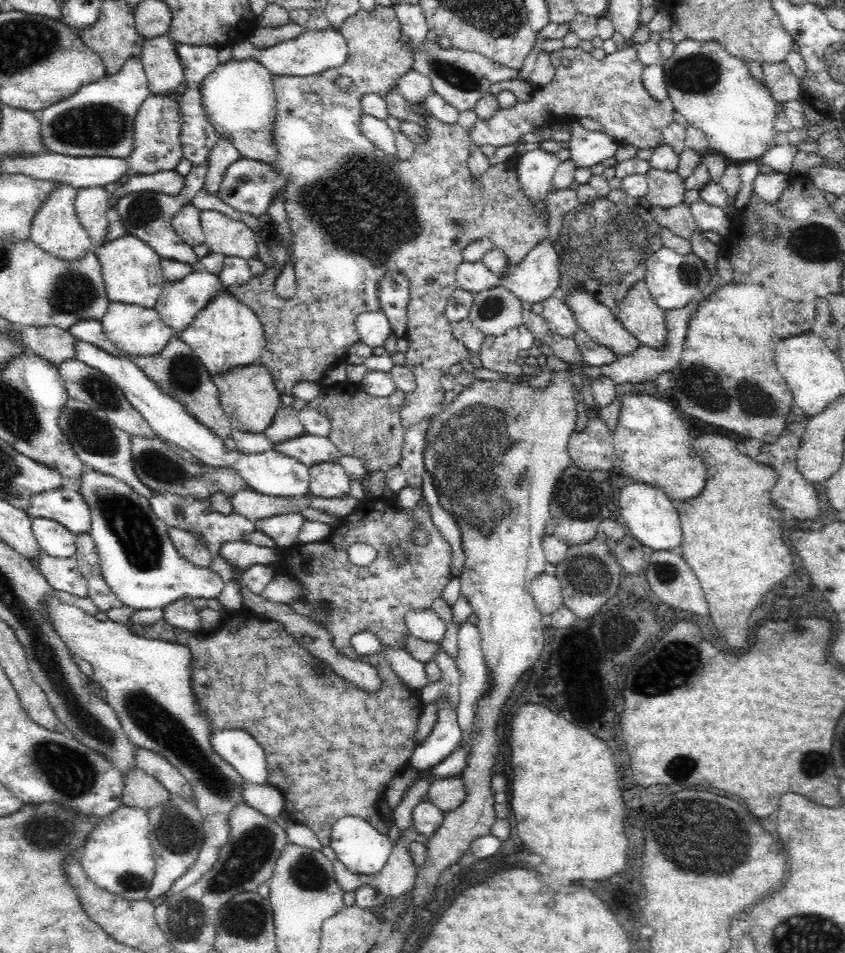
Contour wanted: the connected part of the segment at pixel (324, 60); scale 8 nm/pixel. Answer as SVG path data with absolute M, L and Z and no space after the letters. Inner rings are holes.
M330 28L323 31L304 32L292 40L274 43L270 48L262 50L245 39L229 47L229 51L229 58L237 61L255 57L272 75L276 76L310 76L324 72L328 68L342 66L348 58L348 47L341 31Z

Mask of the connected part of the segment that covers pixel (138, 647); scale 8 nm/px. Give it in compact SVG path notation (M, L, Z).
M54 594L47 600L47 606L50 606L50 620L57 628L60 638L63 638L73 654L88 660L94 668L94 680L105 688L107 692L105 699L121 720L120 724L124 734L138 747L154 751L168 759L170 764L187 778L190 786L193 786L197 810L204 818L204 845L200 848L200 855L196 862L179 880L173 883L171 890L150 900L157 907L169 896L183 892L192 884L199 882L212 870L211 868L218 860L220 850L228 841L227 819L229 813L238 802L242 802L243 778L210 747L210 736L214 730L208 725L208 719L204 717L204 713L200 713L200 705L196 703L196 697L192 695L192 687L190 687L191 658L188 647L184 647L183 644L172 644L164 640L136 636L124 623L117 623L110 619L105 622L98 621L94 615L89 616L80 608L60 603Z

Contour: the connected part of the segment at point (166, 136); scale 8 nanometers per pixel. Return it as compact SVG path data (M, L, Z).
M175 90L165 94L150 94L136 113L132 152L124 158L130 172L152 174L158 170L174 170L182 158L180 128L180 95Z

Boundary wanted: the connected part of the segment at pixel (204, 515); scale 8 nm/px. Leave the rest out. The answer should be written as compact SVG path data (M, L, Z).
M155 493L149 500L152 510L158 519L163 520L167 527L180 529L188 533L194 534L196 539L204 543L204 547L208 549L208 553L214 556L218 554L221 544L228 542L228 540L242 540L244 534L252 532L255 529L255 523L248 520L247 516L236 514L235 512L229 515L222 515L212 508L210 500L198 500L182 498L178 495L170 493Z

